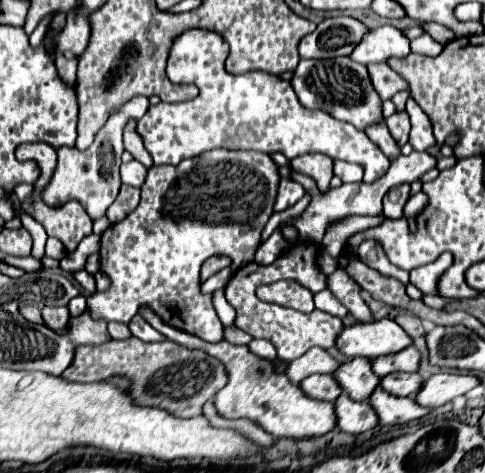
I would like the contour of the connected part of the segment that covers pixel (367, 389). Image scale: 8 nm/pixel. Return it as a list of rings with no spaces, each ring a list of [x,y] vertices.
[[[353,358],[341,364],[333,376],[339,380],[343,392],[359,402],[367,402],[371,394],[381,386],[381,376],[375,376],[371,362],[363,358]]]

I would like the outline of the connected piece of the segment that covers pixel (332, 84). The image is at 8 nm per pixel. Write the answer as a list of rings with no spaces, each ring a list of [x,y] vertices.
[[[349,56],[331,60],[301,60],[295,68],[291,84],[305,108],[323,110],[337,120],[357,126],[359,130],[383,122],[383,100],[375,92],[367,68],[359,62],[353,62]]]

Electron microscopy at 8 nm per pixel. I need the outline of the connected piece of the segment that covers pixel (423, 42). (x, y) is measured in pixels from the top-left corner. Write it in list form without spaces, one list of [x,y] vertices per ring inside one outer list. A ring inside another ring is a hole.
[[[421,34],[419,38],[415,38],[411,42],[411,50],[417,52],[417,54],[429,54],[429,56],[437,56],[439,51],[443,50],[443,45],[439,42],[435,42],[429,34]]]

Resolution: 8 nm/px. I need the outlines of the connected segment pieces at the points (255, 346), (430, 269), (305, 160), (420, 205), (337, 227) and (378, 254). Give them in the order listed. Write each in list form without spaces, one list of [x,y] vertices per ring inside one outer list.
[[[253,340],[249,344],[249,348],[251,348],[251,352],[255,352],[257,356],[263,356],[267,360],[273,360],[277,356],[277,352],[273,350],[273,344],[267,342],[267,340]]]
[[[445,252],[433,263],[419,266],[411,272],[411,284],[417,286],[423,294],[439,294],[439,278],[453,263],[453,256]]]
[[[303,154],[299,158],[293,158],[291,168],[295,172],[311,176],[323,192],[327,190],[329,180],[333,178],[333,160],[325,154]]]
[[[419,192],[419,194],[413,194],[409,200],[407,200],[407,204],[405,204],[405,208],[403,208],[403,218],[411,218],[411,216],[417,216],[423,208],[427,206],[427,196],[423,194],[423,192]]]
[[[347,216],[339,222],[331,222],[331,226],[327,228],[327,234],[323,238],[323,246],[325,252],[333,258],[339,258],[339,254],[345,248],[347,236],[351,236],[351,232],[359,232],[363,228],[369,226],[379,226],[381,222],[385,222],[385,216],[377,216],[377,218],[367,218],[367,216]]]
[[[363,242],[357,248],[359,260],[365,262],[367,266],[375,268],[381,274],[392,276],[403,283],[405,286],[409,283],[409,273],[393,266],[385,256],[383,256],[383,248],[379,248],[379,244],[375,242]]]

